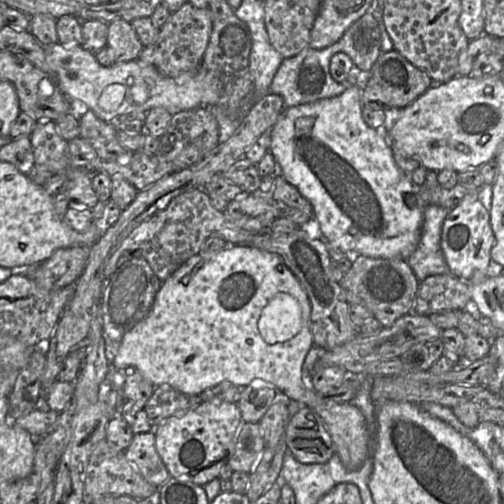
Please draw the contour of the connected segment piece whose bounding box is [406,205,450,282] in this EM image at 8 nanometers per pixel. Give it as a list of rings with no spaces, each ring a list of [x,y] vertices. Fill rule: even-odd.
[[[429,205],[424,212],[420,241],[406,260],[419,282],[428,276],[450,273],[440,245],[442,225],[449,212],[438,205]]]

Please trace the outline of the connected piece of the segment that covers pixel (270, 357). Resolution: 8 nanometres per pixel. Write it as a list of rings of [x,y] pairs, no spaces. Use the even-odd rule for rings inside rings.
[[[229,245],[215,252],[200,252],[189,258],[161,285],[149,314],[128,331],[122,338],[112,364],[116,368],[129,366],[138,369],[141,374],[154,385],[168,384],[176,390],[190,395],[200,395],[208,388],[220,384],[222,381],[230,381],[237,386],[247,386],[253,379],[261,379],[272,383],[276,390],[284,392],[291,400],[313,409],[323,420],[329,435],[331,436],[334,452],[339,456],[343,466],[348,471],[358,470],[368,456],[370,433],[362,412],[352,403],[330,402],[318,394],[309,384],[303,371],[303,363],[314,341],[311,332],[311,304],[307,293],[300,282],[285,264],[283,258],[275,253],[260,250],[251,245]]]

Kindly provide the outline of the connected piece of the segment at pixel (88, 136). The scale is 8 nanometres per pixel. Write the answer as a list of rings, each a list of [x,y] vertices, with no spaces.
[[[87,109],[79,121],[80,138],[90,143],[101,160],[114,161],[121,165],[130,162],[134,152],[119,143],[116,122],[101,120],[91,109]]]

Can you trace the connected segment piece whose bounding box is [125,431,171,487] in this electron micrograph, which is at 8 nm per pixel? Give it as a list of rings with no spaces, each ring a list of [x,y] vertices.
[[[154,431],[134,434],[125,454],[144,478],[156,487],[161,486],[171,477],[157,452]]]

